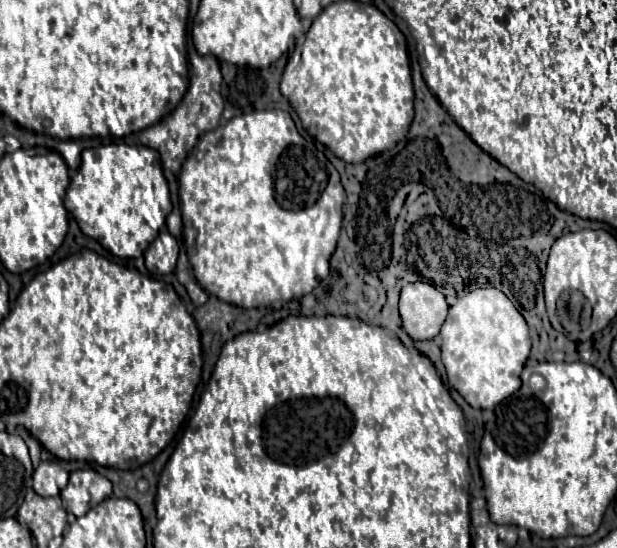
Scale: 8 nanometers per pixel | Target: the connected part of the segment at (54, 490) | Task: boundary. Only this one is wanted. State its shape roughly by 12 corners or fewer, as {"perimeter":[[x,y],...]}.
{"perimeter":[[42,461],[32,475],[33,490],[59,496],[57,480],[69,480],[59,462]]}

